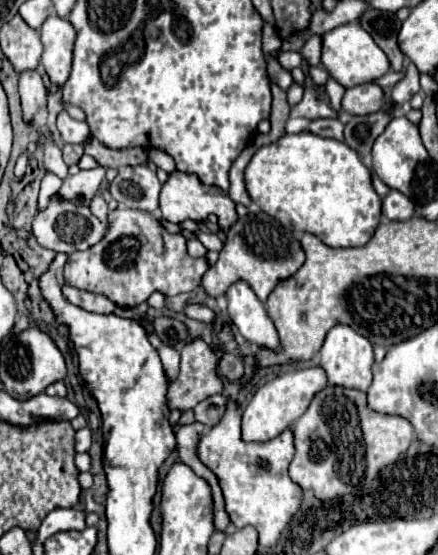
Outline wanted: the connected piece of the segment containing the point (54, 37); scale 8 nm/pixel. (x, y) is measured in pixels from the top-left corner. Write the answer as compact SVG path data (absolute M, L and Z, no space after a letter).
M49 16L41 26L41 42L43 42L41 64L45 66L45 72L51 84L63 86L71 72L75 42L73 24L61 16Z

